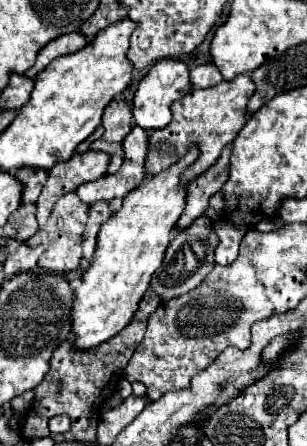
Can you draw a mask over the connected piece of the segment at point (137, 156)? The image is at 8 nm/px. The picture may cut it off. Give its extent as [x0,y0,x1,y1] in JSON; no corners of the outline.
[77,126,149,204]

